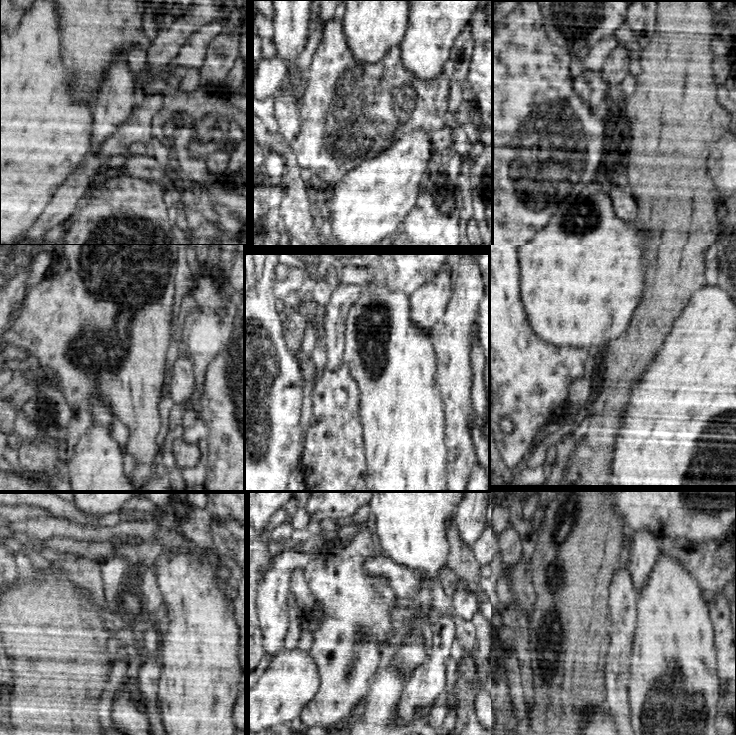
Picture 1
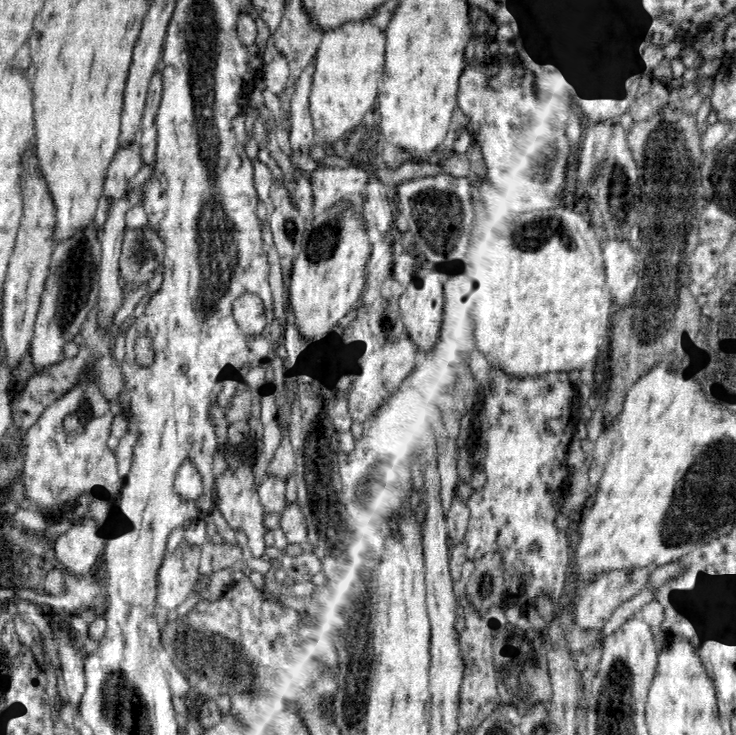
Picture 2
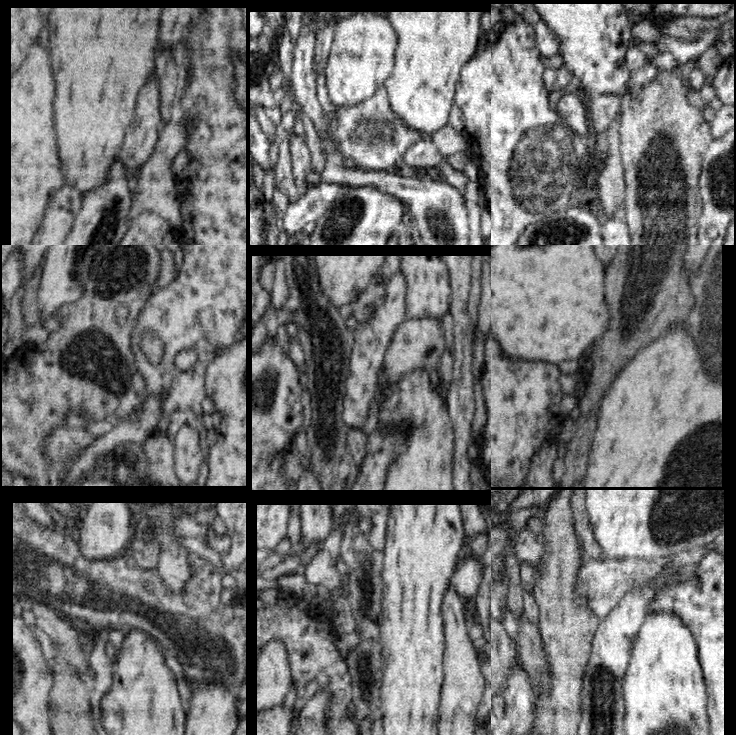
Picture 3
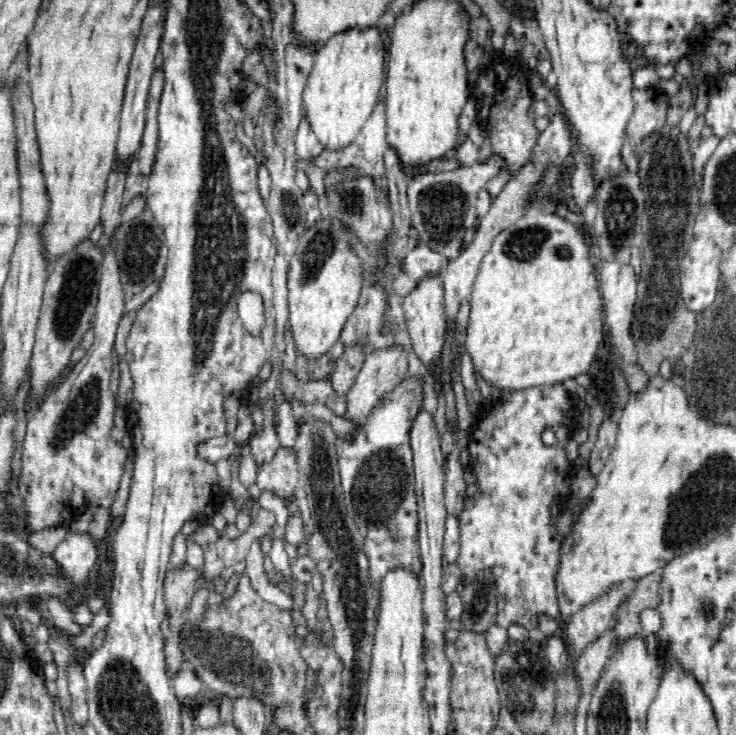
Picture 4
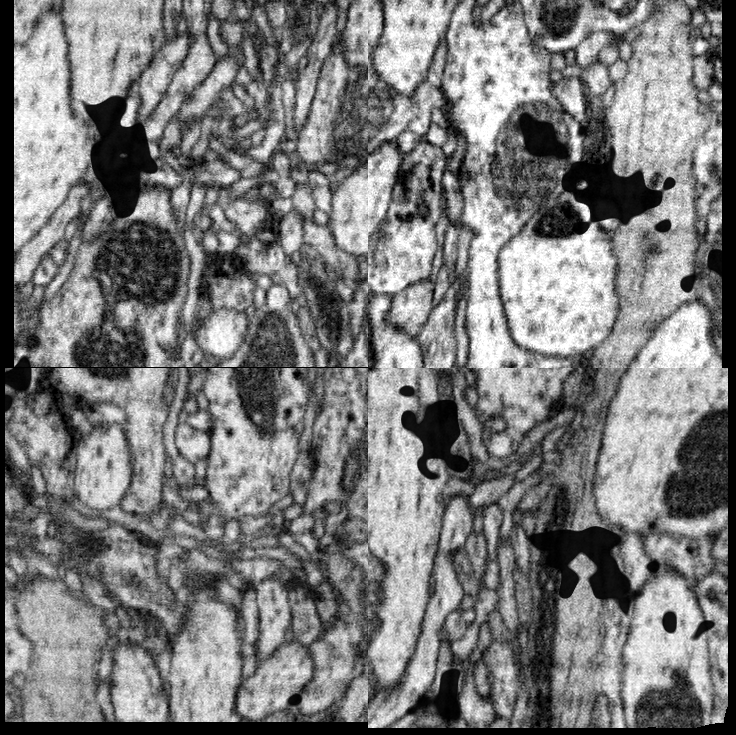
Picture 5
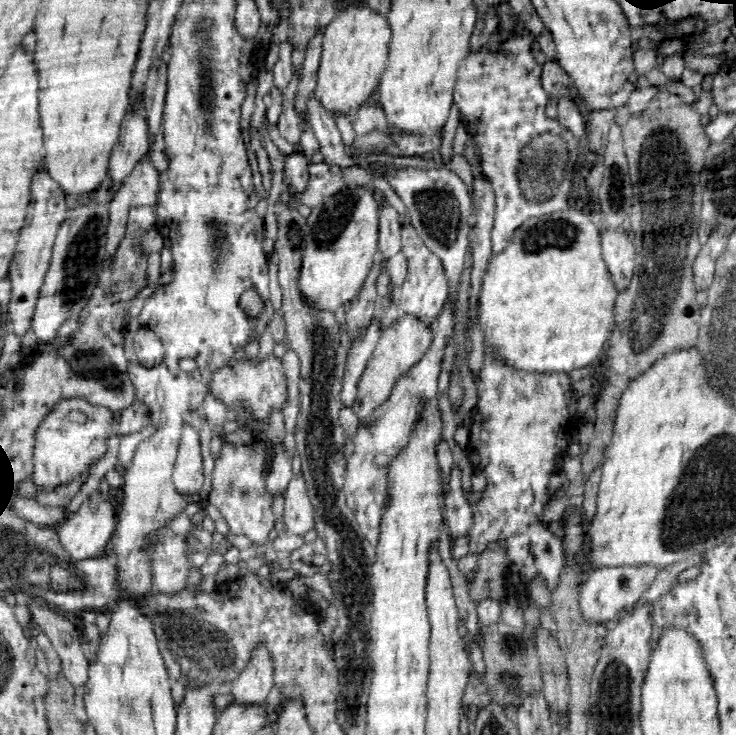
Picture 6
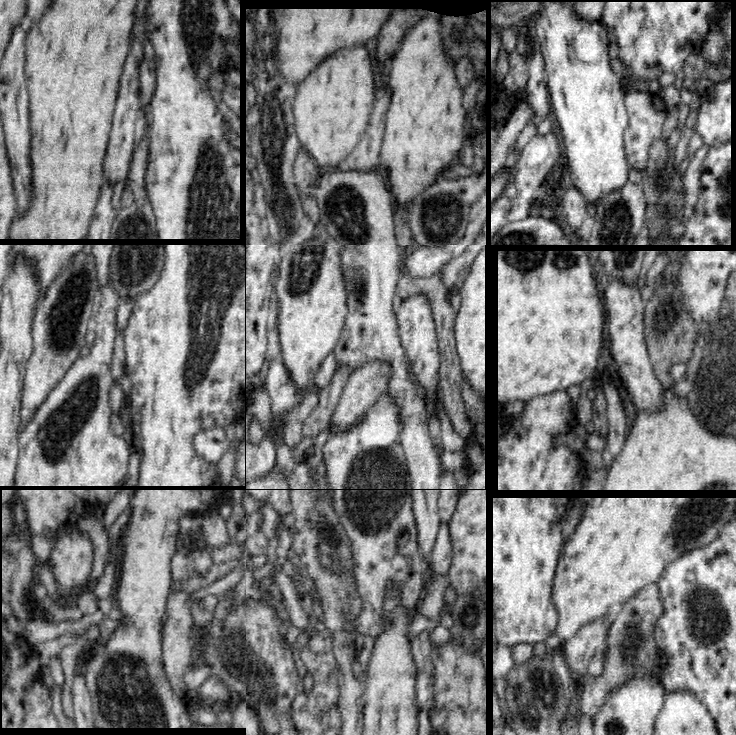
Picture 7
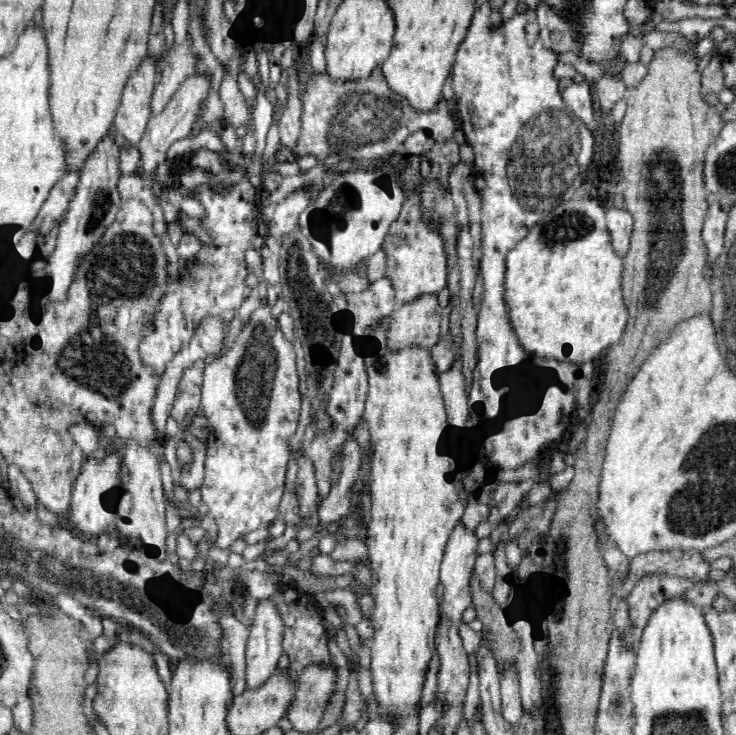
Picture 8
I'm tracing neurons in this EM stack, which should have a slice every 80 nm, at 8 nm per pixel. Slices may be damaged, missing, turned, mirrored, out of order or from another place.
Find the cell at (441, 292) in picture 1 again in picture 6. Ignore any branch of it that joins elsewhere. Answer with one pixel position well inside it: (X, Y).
(402, 346)

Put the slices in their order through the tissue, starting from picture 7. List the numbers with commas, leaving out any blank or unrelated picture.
7, 4, 2, 6, 3, 8, 5, 1

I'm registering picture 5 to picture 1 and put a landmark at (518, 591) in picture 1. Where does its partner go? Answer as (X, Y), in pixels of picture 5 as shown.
(512, 581)

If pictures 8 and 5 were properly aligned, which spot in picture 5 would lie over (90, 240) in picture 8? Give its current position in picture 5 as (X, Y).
(104, 239)

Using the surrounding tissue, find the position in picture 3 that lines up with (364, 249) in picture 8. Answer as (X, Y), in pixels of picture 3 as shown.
(371, 260)

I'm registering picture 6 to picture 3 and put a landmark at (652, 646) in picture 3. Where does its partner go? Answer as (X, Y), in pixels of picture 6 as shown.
(665, 646)

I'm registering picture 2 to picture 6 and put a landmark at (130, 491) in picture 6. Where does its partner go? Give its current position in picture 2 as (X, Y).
(128, 496)

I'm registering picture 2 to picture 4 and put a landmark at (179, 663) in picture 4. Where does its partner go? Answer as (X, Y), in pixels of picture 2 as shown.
(177, 668)

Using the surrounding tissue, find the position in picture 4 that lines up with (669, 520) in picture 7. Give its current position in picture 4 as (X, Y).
(667, 513)

